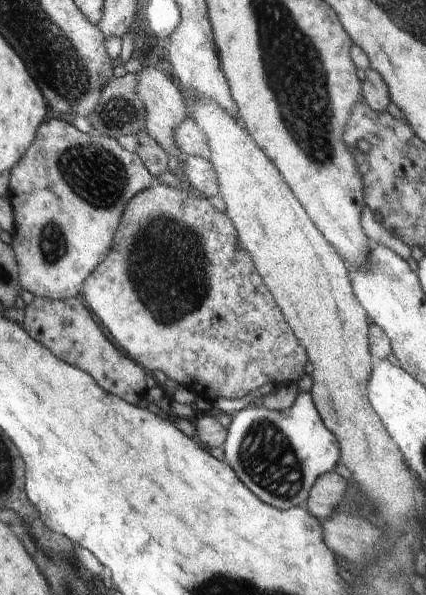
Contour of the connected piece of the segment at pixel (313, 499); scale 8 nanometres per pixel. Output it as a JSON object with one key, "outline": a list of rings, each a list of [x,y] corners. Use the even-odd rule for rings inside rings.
{"outline":[[[340,469],[319,475],[314,485],[310,488],[309,496],[307,497],[308,501],[306,501],[306,503],[308,503],[308,511],[322,520],[329,518],[334,515],[334,513],[338,513],[336,510],[344,497],[344,491],[346,491],[347,485],[348,477],[345,476]]]}

